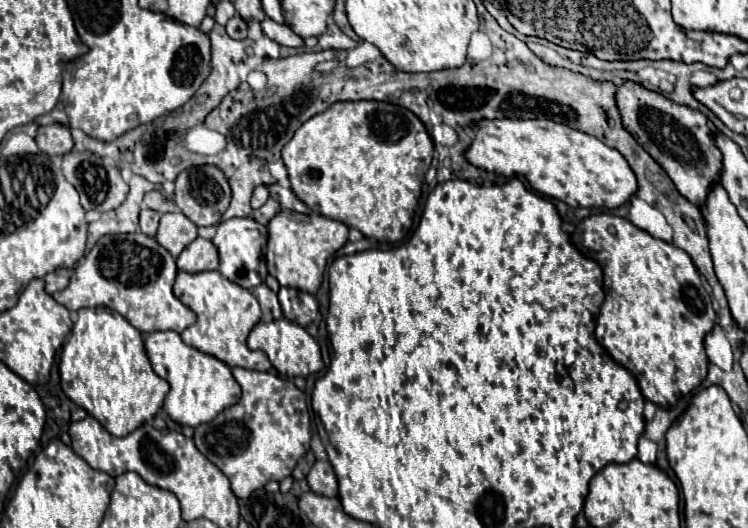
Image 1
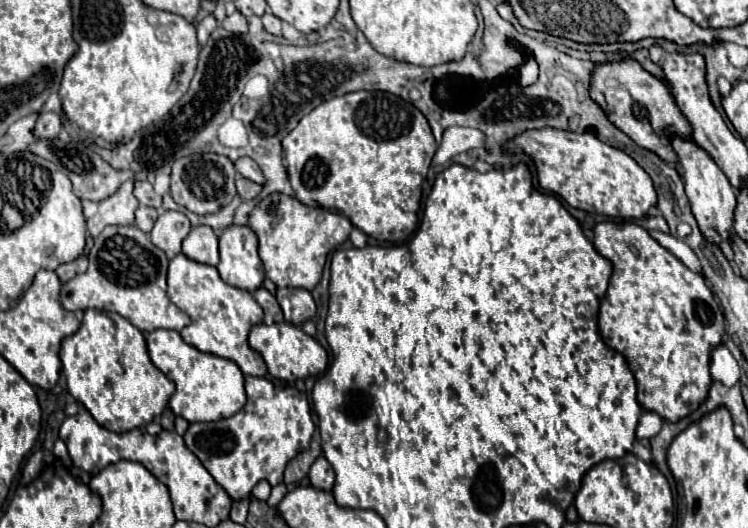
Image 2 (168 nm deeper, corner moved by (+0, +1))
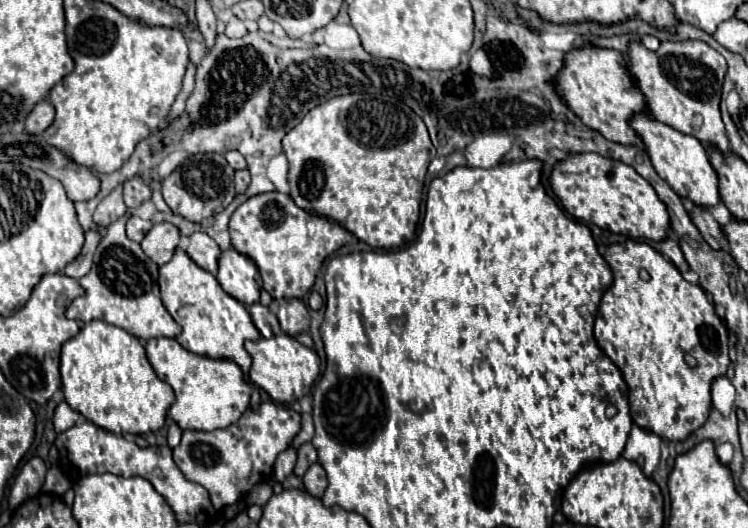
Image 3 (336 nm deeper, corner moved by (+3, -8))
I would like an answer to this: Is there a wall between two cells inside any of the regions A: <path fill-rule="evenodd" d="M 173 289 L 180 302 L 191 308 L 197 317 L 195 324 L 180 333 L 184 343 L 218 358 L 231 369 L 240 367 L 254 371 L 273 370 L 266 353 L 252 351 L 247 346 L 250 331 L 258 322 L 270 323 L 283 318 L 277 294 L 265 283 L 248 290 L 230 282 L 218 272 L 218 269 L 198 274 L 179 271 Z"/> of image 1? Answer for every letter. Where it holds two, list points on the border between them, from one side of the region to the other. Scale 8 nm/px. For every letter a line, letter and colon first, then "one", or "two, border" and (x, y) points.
A: two, border (251, 290), (251, 293), (258, 302), (261, 320)

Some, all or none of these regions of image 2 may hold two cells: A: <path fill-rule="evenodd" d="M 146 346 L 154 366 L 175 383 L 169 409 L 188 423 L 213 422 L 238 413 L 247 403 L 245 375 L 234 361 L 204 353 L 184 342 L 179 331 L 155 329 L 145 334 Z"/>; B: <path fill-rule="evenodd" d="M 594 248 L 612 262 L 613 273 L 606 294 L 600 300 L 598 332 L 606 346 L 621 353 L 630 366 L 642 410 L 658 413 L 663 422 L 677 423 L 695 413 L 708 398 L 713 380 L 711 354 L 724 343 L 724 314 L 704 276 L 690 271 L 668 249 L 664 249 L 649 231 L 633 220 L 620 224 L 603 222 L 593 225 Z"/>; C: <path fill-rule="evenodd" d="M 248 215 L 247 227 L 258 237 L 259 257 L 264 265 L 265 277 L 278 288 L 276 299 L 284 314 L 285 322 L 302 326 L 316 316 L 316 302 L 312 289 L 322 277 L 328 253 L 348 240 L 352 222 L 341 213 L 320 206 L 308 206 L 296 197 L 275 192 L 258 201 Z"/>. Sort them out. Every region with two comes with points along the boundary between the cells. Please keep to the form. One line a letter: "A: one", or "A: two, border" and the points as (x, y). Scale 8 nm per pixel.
A: one
B: one
C: two, border (278, 289), (283, 287), (301, 287), (311, 291)

